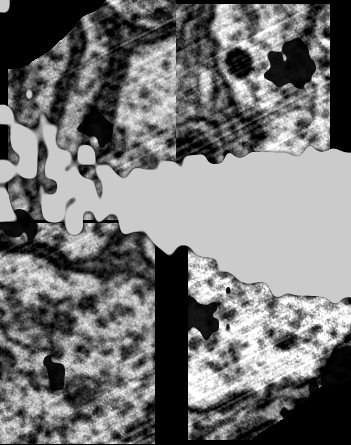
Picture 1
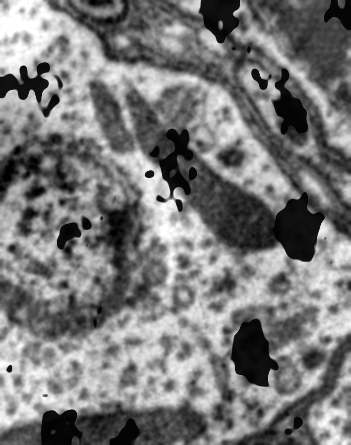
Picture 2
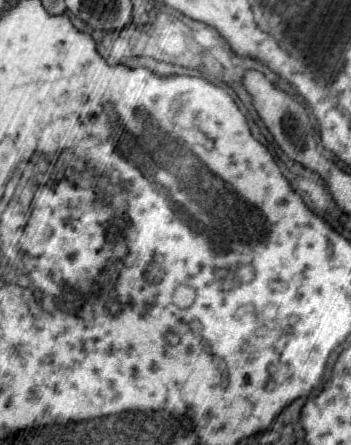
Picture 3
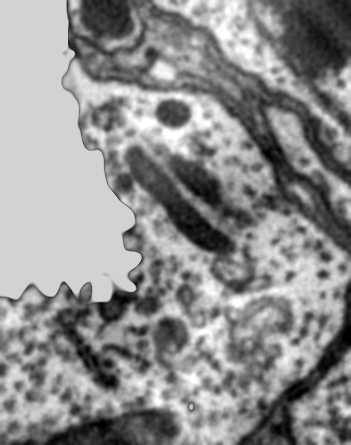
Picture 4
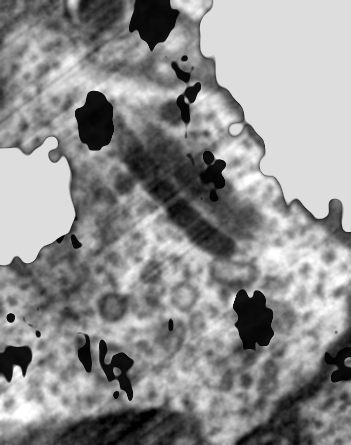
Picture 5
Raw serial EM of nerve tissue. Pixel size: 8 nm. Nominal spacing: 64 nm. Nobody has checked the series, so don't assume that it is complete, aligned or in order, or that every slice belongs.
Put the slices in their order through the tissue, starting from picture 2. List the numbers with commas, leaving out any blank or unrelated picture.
2, 3, 5, 4, 1

